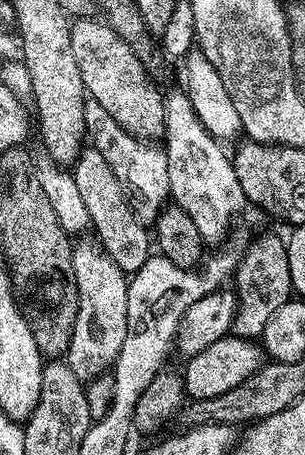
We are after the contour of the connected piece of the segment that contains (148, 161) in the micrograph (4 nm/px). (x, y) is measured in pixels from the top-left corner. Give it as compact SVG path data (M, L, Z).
M86 97L85 100L85 125L92 128L91 134L97 137L96 145L107 149L107 157L112 164L114 170L123 179L126 187L130 191L138 190L143 197L149 202L164 203L170 197L169 177L167 176L167 152L164 145L155 144L156 141L146 140L144 137L137 137L127 128L123 128L122 124L115 122L115 116L111 116L107 112L107 108L103 108L103 104L99 104L99 100L93 97Z

